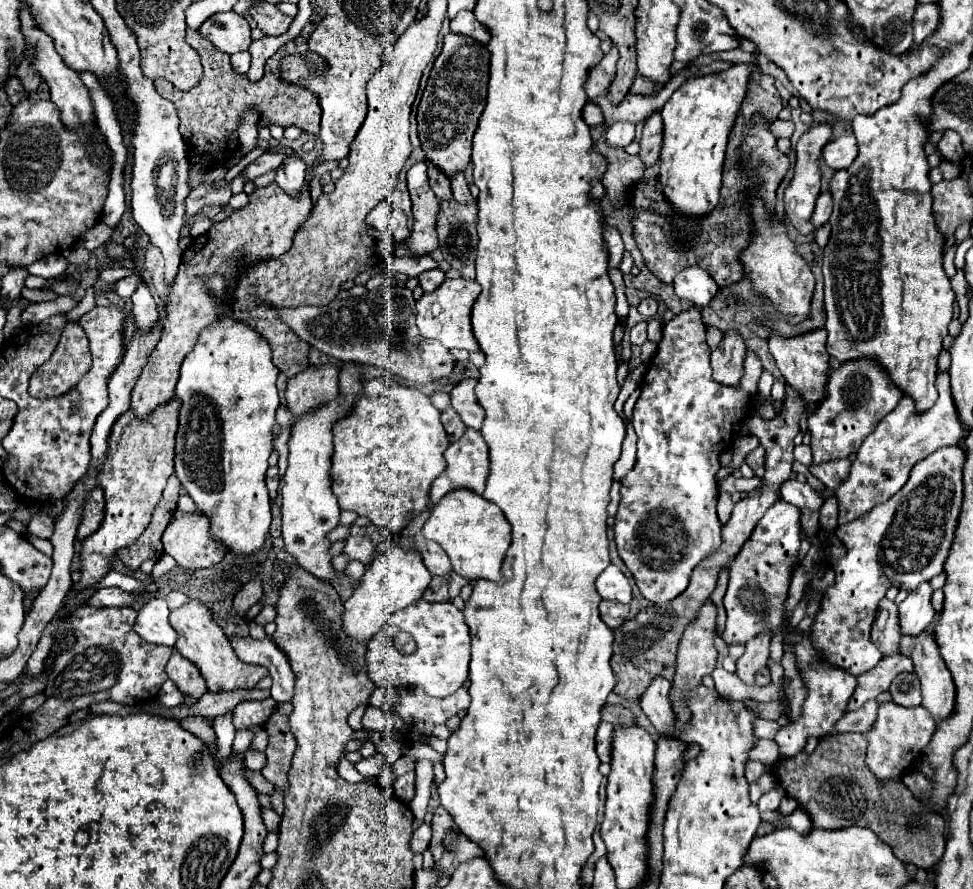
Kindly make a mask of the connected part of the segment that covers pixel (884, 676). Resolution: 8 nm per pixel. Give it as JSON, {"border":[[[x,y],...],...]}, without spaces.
{"border":[[[895,654],[881,658],[881,662],[871,672],[857,678],[855,694],[849,700],[849,710],[859,710],[867,700],[877,698],[881,692],[889,690],[891,680],[901,672],[913,672],[913,664],[907,656]]]}

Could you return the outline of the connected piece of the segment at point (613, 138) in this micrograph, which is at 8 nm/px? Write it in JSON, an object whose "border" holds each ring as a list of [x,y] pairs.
{"border":[[[615,122],[609,130],[607,130],[607,144],[609,146],[619,146],[625,148],[627,144],[633,142],[635,138],[635,126],[631,122]]]}

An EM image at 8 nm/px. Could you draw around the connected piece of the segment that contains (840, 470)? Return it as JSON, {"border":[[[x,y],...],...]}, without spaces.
{"border":[[[843,458],[843,460],[823,462],[823,464],[811,464],[811,466],[809,466],[809,472],[811,472],[819,482],[823,482],[827,488],[835,490],[835,488],[847,478],[849,466],[851,466],[851,462],[849,462],[847,458]]]}

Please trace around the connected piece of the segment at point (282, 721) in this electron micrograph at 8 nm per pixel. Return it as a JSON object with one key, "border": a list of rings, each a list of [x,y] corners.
{"border":[[[277,704],[277,710],[273,716],[265,722],[265,730],[269,734],[269,746],[265,750],[267,754],[267,766],[261,770],[261,774],[275,786],[275,790],[269,794],[271,808],[281,816],[283,814],[283,792],[287,788],[287,772],[291,768],[291,758],[295,752],[295,736],[289,728],[289,714],[293,706]]]}

